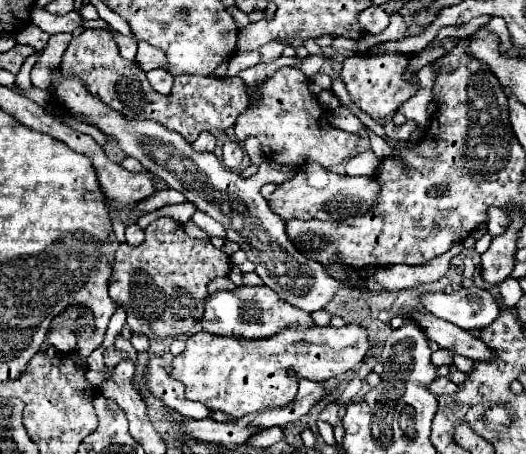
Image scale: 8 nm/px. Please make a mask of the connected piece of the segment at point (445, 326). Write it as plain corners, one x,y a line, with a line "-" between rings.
412,312
408,318
414,320
424,332
430,342
436,342
440,348
452,350
460,356
466,356
470,360
492,360
494,352
472,332
466,332
446,320
438,320
432,314
422,314
422,312

